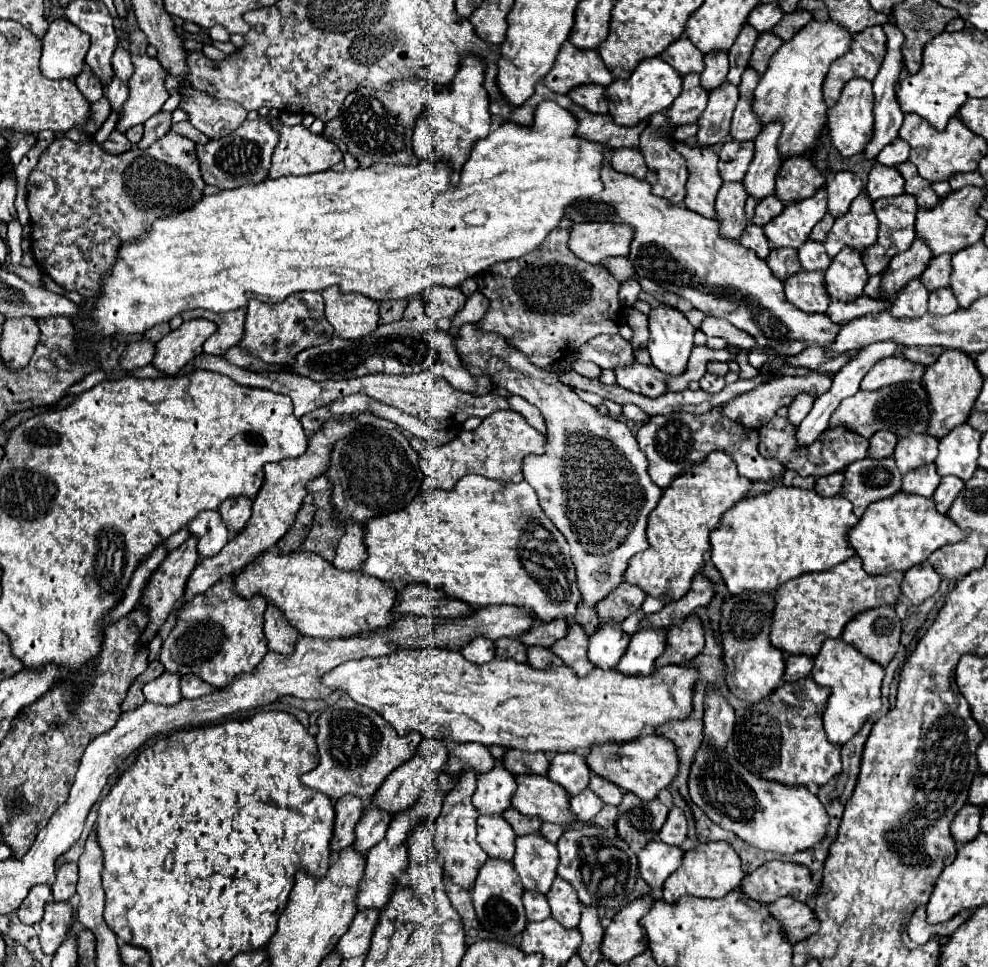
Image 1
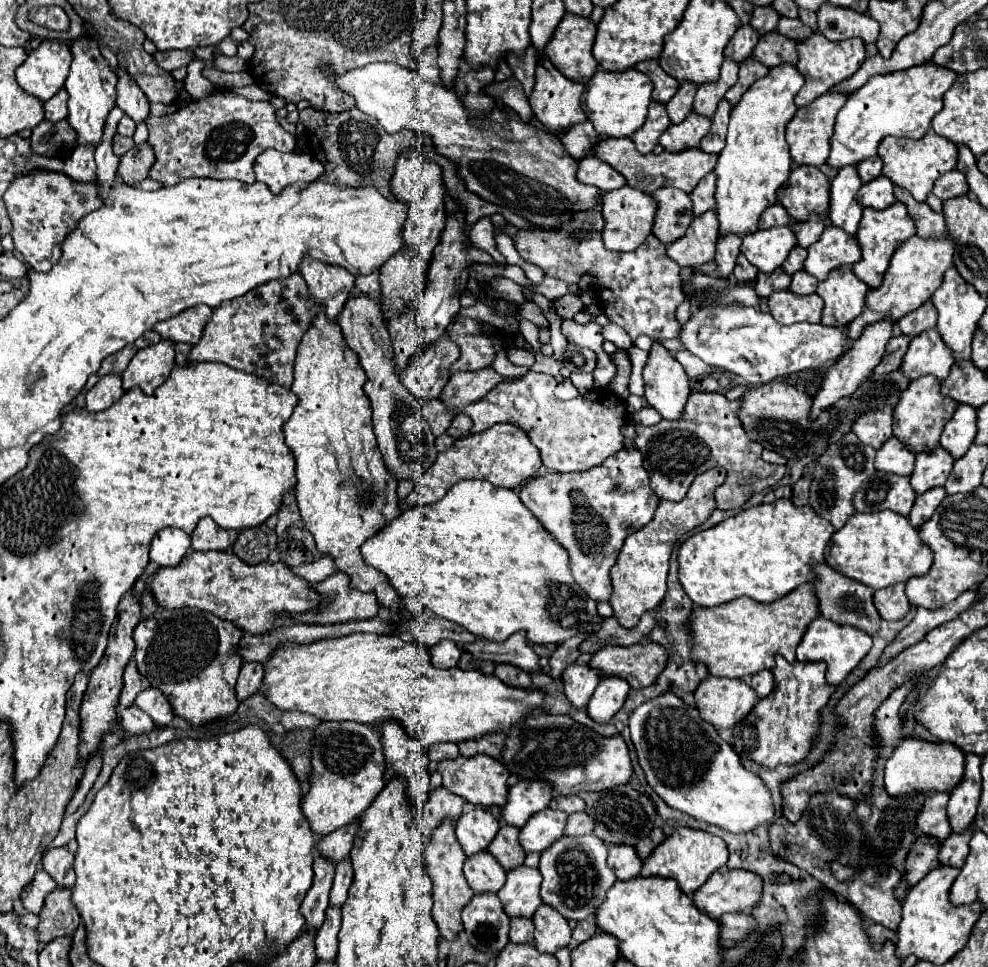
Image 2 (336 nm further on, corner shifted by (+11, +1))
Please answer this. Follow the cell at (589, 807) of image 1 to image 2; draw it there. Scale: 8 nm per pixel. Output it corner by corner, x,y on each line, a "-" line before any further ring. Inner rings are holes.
546,808
546,810
534,814
526,822
526,826
522,826
520,836
518,836
524,852
526,854
544,852
550,844
560,840
564,834
566,818
568,818
568,814
564,814
560,810
552,810
552,808

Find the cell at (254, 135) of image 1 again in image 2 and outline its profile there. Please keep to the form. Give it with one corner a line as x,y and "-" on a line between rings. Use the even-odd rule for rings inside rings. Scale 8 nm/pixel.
214,90
208,98
192,100
188,106
162,118
146,120
156,162
150,178
162,186
174,186
186,178
234,178
246,184
254,182
254,160
260,152
274,148
292,152
296,138
276,120
276,108
270,102
252,102
232,90

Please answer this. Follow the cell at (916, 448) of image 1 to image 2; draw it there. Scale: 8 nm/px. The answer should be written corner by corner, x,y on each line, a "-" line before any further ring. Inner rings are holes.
892,436
878,450
874,466
882,472
890,472
890,474
898,474
898,476
910,476
912,468
914,468
914,454
898,438

